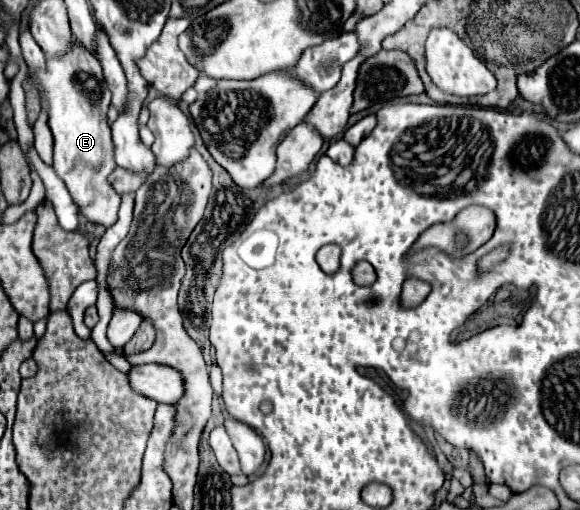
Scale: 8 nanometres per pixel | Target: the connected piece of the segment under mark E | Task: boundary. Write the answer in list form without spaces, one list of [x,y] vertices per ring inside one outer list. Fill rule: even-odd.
[[[72,42],[72,48],[70,48],[68,54],[56,56],[56,58],[46,58],[46,68],[44,70],[26,68],[26,74],[28,74],[28,80],[32,82],[32,86],[38,90],[42,106],[48,112],[48,126],[50,126],[52,136],[54,136],[54,170],[56,170],[56,174],[64,180],[72,200],[76,202],[80,212],[90,222],[102,224],[106,228],[112,226],[118,218],[120,196],[112,190],[112,186],[106,180],[108,174],[116,168],[116,162],[114,162],[114,144],[112,144],[112,138],[110,138],[110,126],[106,122],[106,112],[108,112],[108,106],[110,106],[110,90],[106,90],[106,80],[104,80],[100,62],[94,60],[94,56],[90,52],[86,52],[82,46]],[[82,74],[96,78],[98,88],[100,88],[98,90],[100,94],[98,100],[94,100],[92,92],[88,92],[84,88],[84,84],[80,82]]]

